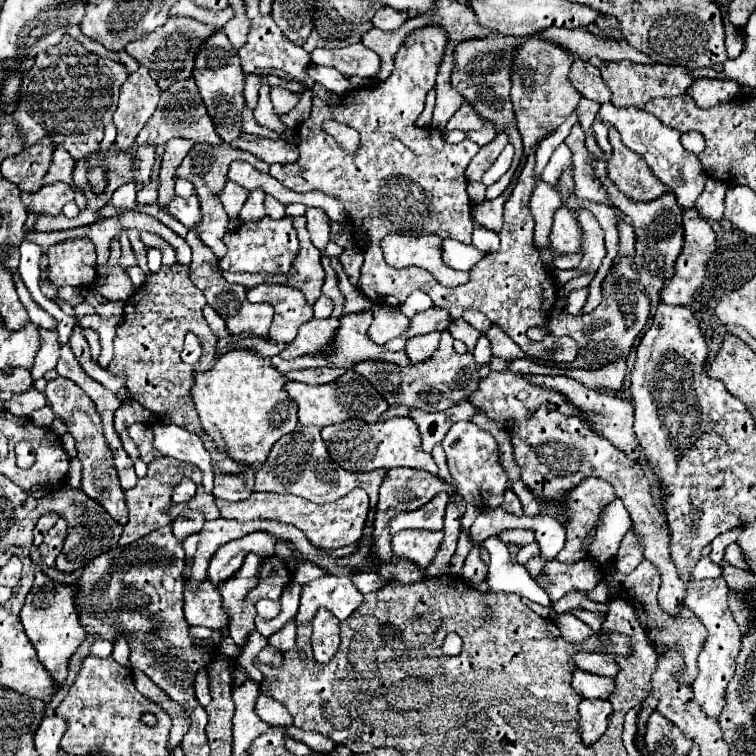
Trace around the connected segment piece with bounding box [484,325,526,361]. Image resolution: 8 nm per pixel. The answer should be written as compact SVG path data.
M492 325L484 335L486 335L486 339L490 341L492 353L494 353L496 357L502 357L502 359L508 359L508 361L526 357L526 353L524 353L502 329L498 329L496 325Z

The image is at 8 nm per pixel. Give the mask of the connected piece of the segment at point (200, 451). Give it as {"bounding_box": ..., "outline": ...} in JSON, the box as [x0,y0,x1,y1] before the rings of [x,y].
{"bounding_box":[154,423,216,491],"outline":[[[154,423],[154,445],[164,456],[198,466],[204,475],[204,487],[212,491],[212,481],[216,475],[212,471],[211,456],[198,435],[178,425]]]}

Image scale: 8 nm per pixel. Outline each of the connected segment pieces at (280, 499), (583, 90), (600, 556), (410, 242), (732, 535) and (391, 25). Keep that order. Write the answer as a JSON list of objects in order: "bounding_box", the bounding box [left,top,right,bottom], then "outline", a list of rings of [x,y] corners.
[{"bounding_box":[216,489,370,547],"outline":[[[362,489],[350,491],[350,495],[344,495],[342,499],[336,499],[334,503],[328,503],[328,505],[316,505],[316,503],[310,503],[306,499],[292,497],[292,495],[252,493],[250,499],[238,501],[238,503],[226,503],[222,499],[216,499],[216,507],[224,519],[232,519],[232,521],[274,519],[274,521],[298,527],[316,547],[344,547],[344,545],[350,545],[362,539],[368,509],[370,509],[370,499],[366,491]]]},{"bounding_box":[568,63,610,103],"outline":[[[572,63],[568,79],[582,97],[598,101],[598,103],[608,103],[610,101],[610,91],[608,91],[606,83],[602,81],[600,71],[594,65]]]},{"bounding_box":[588,499,630,567],"outline":[[[614,499],[600,513],[596,527],[598,531],[594,533],[594,539],[590,543],[588,559],[596,563],[596,567],[602,567],[616,557],[624,535],[630,531],[630,517],[626,515],[624,503],[620,499]]]},{"bounding_box":[380,233,468,288],"outline":[[[392,233],[380,241],[384,251],[384,259],[392,267],[408,267],[408,265],[422,265],[430,273],[434,273],[436,280],[447,288],[457,287],[468,283],[468,273],[454,271],[446,267],[440,259],[440,239],[434,235],[410,237]]]},{"bounding_box":[712,529,740,563],"outline":[[[730,529],[728,533],[722,533],[722,535],[718,535],[718,537],[712,541],[712,561],[714,561],[714,563],[720,563],[720,561],[724,559],[724,549],[726,549],[730,543],[736,543],[738,531],[740,531],[740,529]]]},{"bounding_box":[372,7,408,29],"outline":[[[382,7],[374,15],[372,23],[374,27],[380,27],[380,29],[398,29],[406,19],[408,19],[408,11],[396,11],[392,7]]]}]

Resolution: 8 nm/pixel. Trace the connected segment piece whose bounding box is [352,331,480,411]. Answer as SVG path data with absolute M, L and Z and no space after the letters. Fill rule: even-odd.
M444 331L434 355L422 363L398 367L386 361L360 361L352 369L362 377L366 377L392 407L408 405L412 409L422 409L422 411L444 411L466 399L466 395L474 393L480 381L478 365L474 363L472 353L458 355L454 351L453 342L452 335Z

